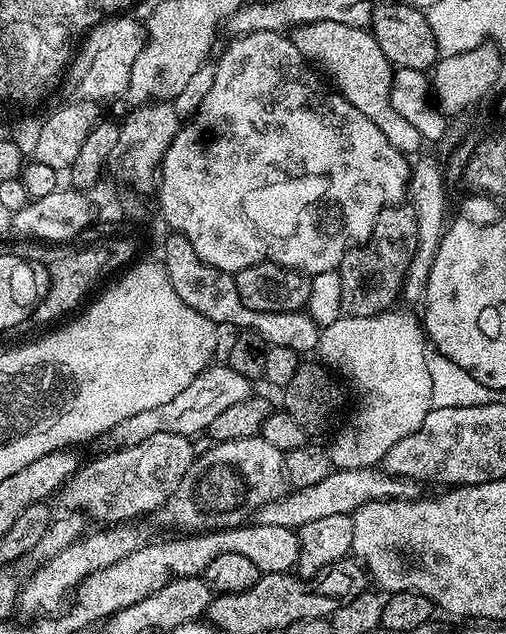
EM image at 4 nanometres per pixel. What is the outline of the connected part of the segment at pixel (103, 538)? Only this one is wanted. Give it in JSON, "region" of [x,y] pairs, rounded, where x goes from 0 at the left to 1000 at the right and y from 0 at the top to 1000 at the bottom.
{"region":[[[213,828],[204,834],[190,834],[184,841],[168,842],[164,850],[146,853],[130,866],[123,866],[103,882],[89,882],[77,890],[79,894],[42,924],[36,940],[38,962],[47,962],[61,973],[95,973],[117,965],[126,943],[140,940],[178,904],[194,897],[209,897],[245,879],[287,861],[289,850],[269,828]]]}

